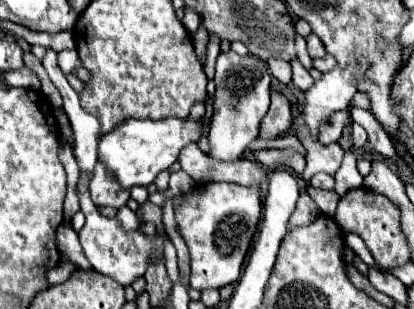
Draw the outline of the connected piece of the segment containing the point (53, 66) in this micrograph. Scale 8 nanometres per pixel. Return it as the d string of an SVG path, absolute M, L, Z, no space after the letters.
M47 47L45 57L43 57L43 67L49 73L51 81L55 83L55 87L59 89L61 97L63 97L63 109L69 117L69 123L73 127L75 133L75 157L79 163L81 171L93 171L95 163L97 163L97 143L99 143L99 121L95 119L95 115L87 113L81 107L79 95L75 93L75 89L67 83L65 75L61 73L59 65L57 65L57 53L53 49Z

